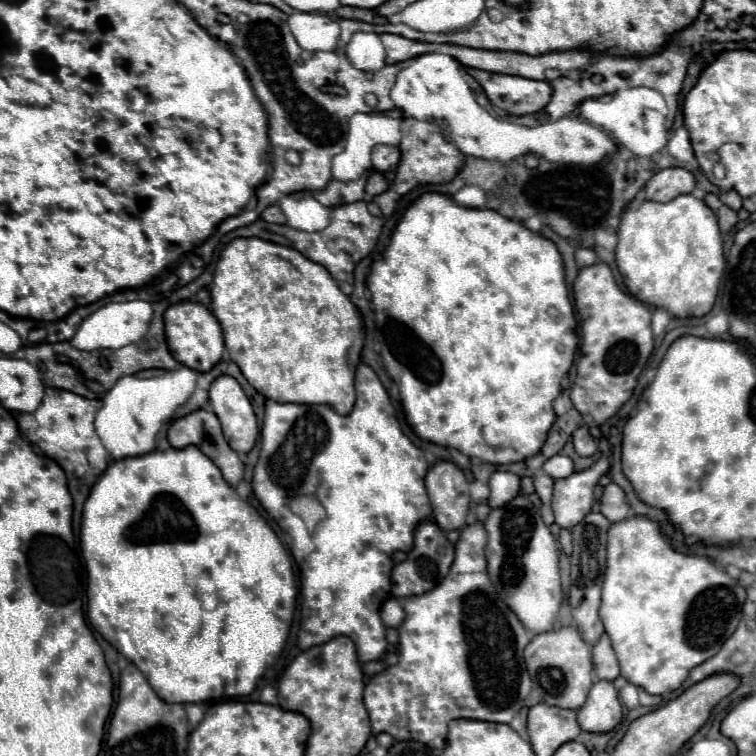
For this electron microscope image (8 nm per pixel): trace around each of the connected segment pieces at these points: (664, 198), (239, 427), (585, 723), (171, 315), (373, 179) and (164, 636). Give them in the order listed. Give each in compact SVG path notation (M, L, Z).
M663 169L655 173L645 185L645 199L667 203L677 195L691 193L695 187L695 177L687 169Z
M221 375L209 389L209 403L221 421L229 445L237 453L249 453L257 441L259 427L241 385L233 377Z
M597 681L593 685L593 689L589 691L589 697L585 699L585 705L577 711L577 723L587 733L609 733L615 729L615 725L621 721L621 717L623 717L623 713L621 713L619 695L617 695L617 689L613 687L613 683L609 683L609 681Z
M183 301L183 303L171 305L163 317L165 317L165 335L167 335L169 351L181 365L199 373L207 373L221 361L221 355L223 355L221 325L207 307L203 307L201 303Z
M373 171L373 173L369 175L369 179L367 179L367 187L365 187L365 191L367 191L371 197L377 197L377 195L385 193L387 187L389 187L387 177L385 177L383 173L379 173L379 171Z
M189 445L185 449L167 449L151 451L141 457L127 457L113 461L107 471L93 485L91 495L83 507L83 525L81 525L81 553L88 576L87 584L87 618L90 625L103 635L121 655L135 663L141 673L145 673L153 691L169 703L213 703L215 699L233 699L247 697L257 679L265 669L279 657L283 651L285 639L291 629L293 611L295 611L295 581L291 571L291 557L267 521L239 495L231 489L217 465L209 461L197 447Z

